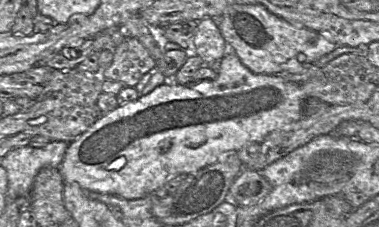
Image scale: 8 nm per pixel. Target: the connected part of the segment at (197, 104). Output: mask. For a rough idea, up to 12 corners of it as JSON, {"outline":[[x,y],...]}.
{"outline":[[233,51],[69,143],[64,182],[153,194],[303,117]]}

